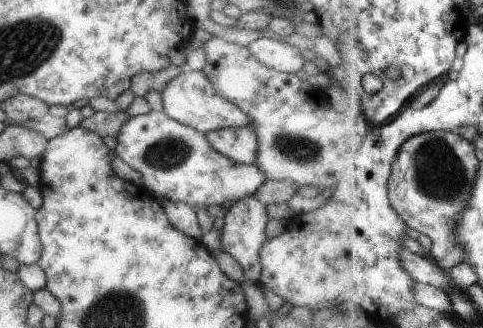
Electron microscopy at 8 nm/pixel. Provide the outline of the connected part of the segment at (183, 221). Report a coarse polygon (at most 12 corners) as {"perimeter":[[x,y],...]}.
{"perimeter":[[161,204],[174,228],[200,241],[204,233],[193,206]]}

